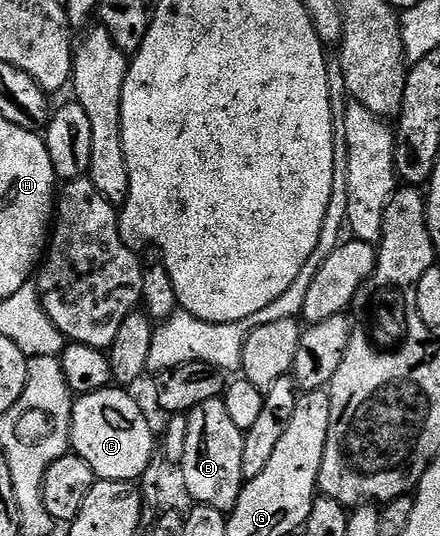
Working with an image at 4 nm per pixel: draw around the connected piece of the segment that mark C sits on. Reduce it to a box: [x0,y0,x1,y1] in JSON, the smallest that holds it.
[71,386,158,482]

